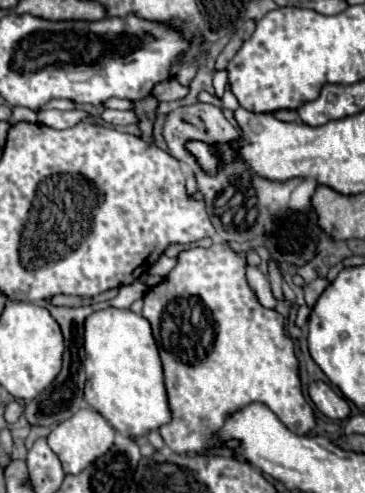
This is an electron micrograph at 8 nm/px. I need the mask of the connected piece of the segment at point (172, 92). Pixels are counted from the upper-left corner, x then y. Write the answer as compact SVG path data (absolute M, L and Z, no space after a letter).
M170 78L162 84L156 84L154 88L154 98L158 98L160 102L170 102L170 100L180 100L188 94L188 88L184 88L176 78Z

